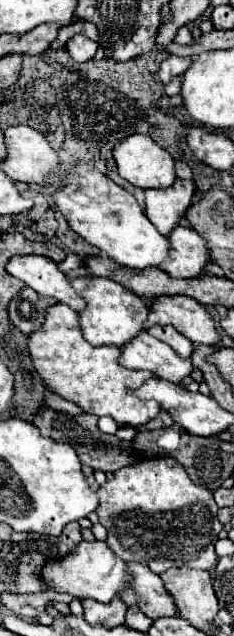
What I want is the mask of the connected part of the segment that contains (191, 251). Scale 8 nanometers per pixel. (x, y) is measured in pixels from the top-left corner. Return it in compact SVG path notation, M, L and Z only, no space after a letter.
M179 225L171 231L171 261L163 263L161 269L167 271L173 277L181 279L193 279L193 277L203 277L207 275L207 265L213 263L209 249L203 243L203 237L185 225Z

